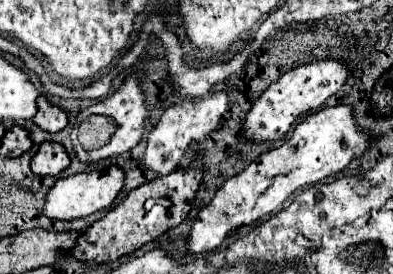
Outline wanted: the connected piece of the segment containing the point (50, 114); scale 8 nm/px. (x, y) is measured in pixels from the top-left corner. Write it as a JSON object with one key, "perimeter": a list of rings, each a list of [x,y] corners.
{"perimeter":[[[40,95],[38,97],[38,113],[34,115],[34,121],[42,129],[46,129],[50,133],[56,133],[56,131],[60,131],[68,125],[68,113],[62,107],[52,105],[44,95]]]}

